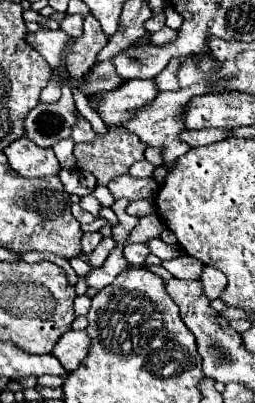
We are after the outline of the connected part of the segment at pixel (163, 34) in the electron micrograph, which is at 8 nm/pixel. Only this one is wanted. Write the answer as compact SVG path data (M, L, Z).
M165 25L165 27L161 27L157 33L149 35L149 43L153 43L153 45L167 45L167 43L175 41L175 37L177 37L177 31L175 31L175 29L169 29L169 27Z

